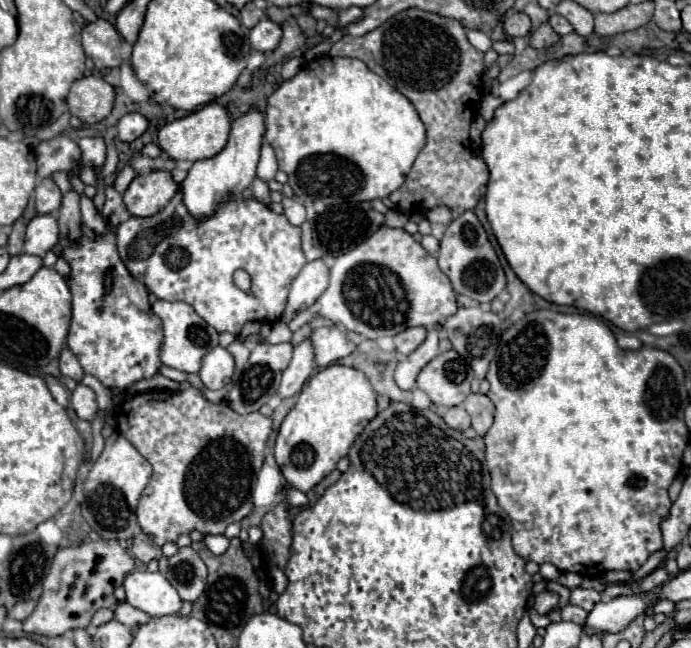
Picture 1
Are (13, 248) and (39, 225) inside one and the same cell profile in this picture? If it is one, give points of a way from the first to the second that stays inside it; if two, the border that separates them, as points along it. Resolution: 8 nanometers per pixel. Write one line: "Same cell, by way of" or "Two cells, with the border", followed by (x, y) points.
Two cells, with the border (23, 253), (25, 231), (27, 225), (30, 223), (30, 220), (34, 218), (34, 216), (37, 216), (37, 214)

